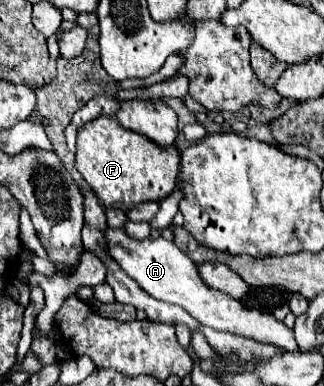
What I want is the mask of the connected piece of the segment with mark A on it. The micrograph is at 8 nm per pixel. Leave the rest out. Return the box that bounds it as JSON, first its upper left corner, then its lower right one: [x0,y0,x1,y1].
[104,226,298,352]

